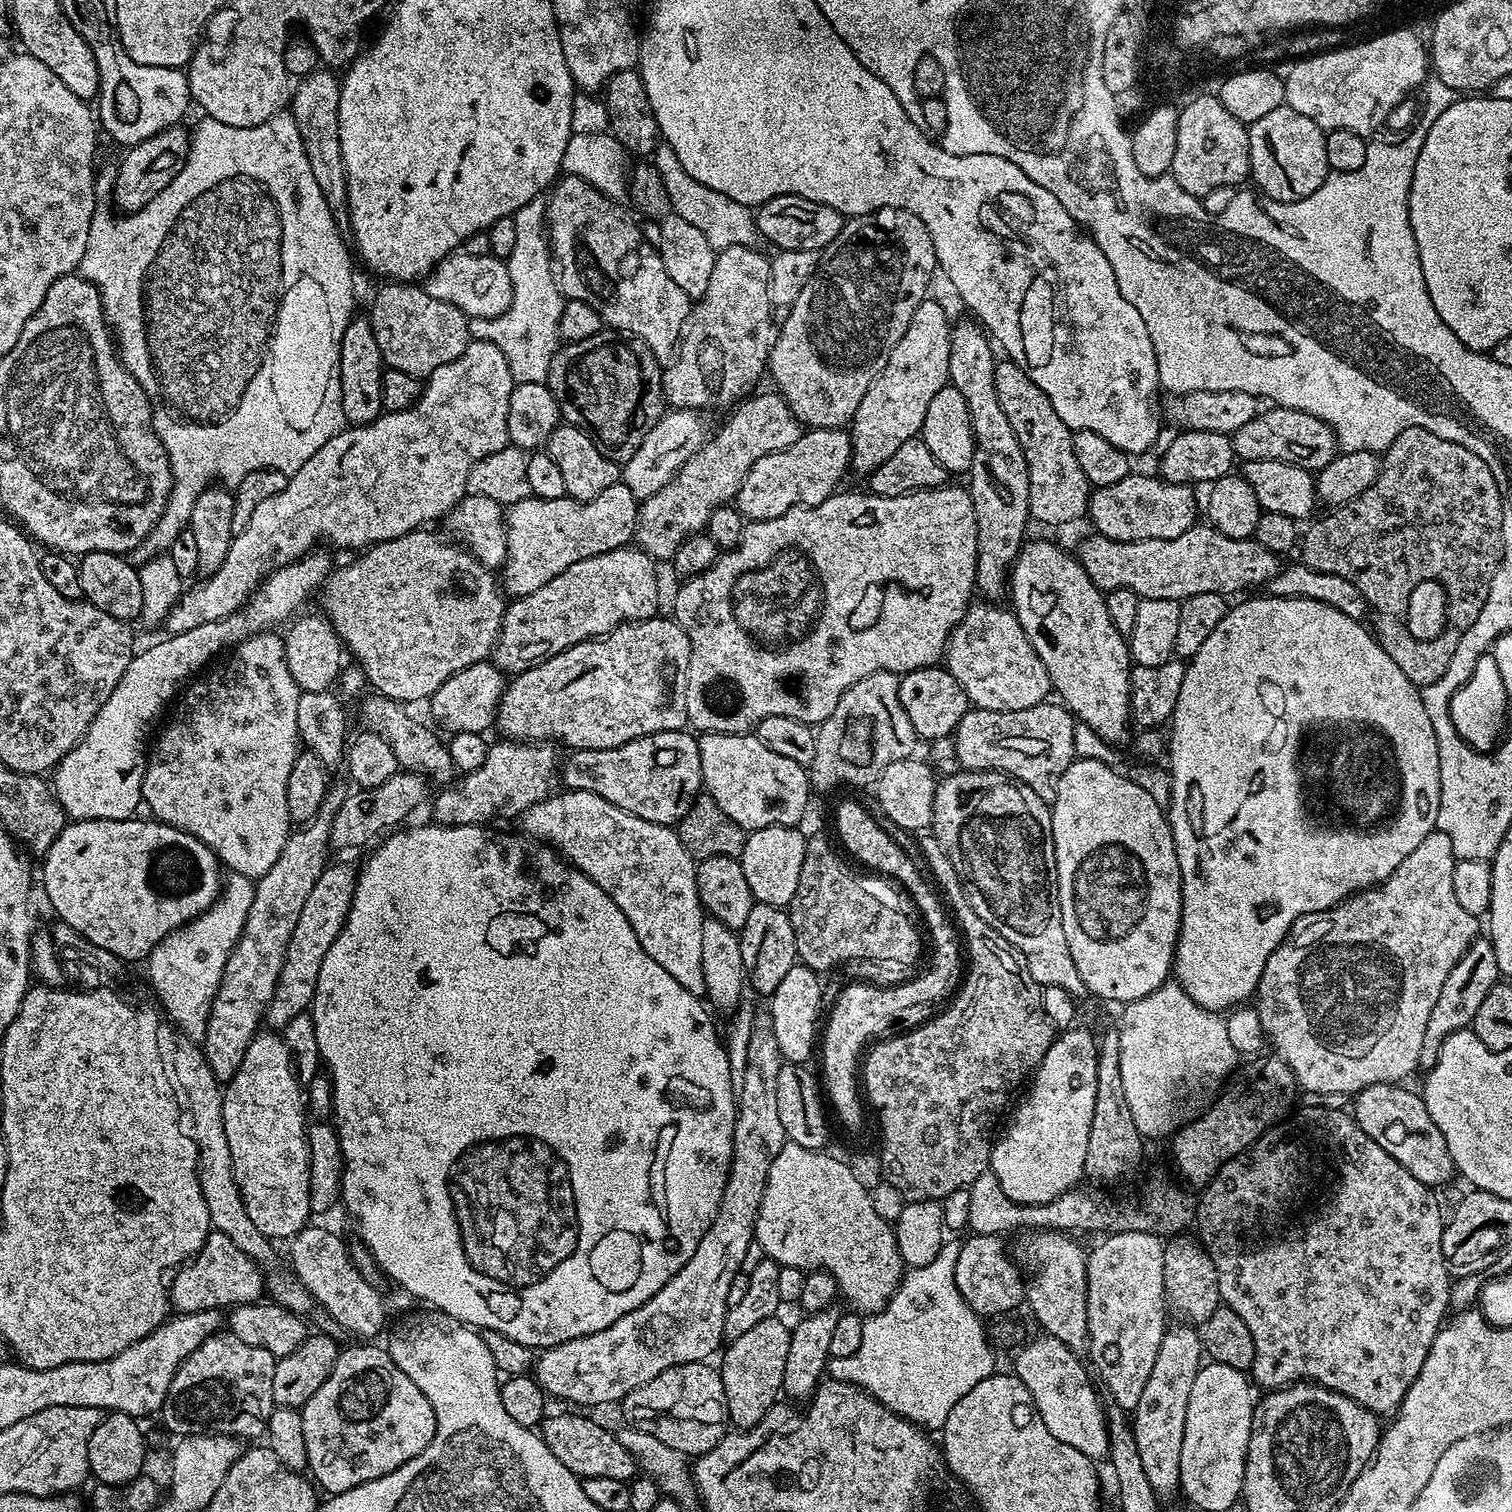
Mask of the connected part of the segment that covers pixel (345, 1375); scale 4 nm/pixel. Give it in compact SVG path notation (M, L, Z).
M345 1347L338 1362L334 1362L334 1370L330 1370L330 1378L326 1378L318 1394L304 1404L300 1417L302 1434L306 1434L307 1471L311 1479L321 1489L324 1487L328 1494L345 1492L398 1470L398 1466L422 1454L436 1433L436 1411L426 1394L422 1394L422 1390L418 1390L418 1386L414 1386L402 1370L398 1370L383 1347Z

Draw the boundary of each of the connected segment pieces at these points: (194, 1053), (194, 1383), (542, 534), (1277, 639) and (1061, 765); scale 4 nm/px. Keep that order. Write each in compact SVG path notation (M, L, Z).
M185 1036L179 1037L179 1039L176 1060L172 1068L179 1089L181 1086L186 1094L184 1102L192 1120L190 1132L193 1140L196 1141L199 1185L202 1186L202 1194L210 1213L212 1228L226 1234L238 1250L255 1261L261 1269L270 1272L277 1268L278 1256L274 1250L273 1241L263 1235L258 1230L258 1226L254 1225L254 1221L250 1219L240 1187L237 1185L237 1179L234 1178L233 1158L230 1155L230 1144L226 1139L225 1122L222 1121L224 1098L221 1081L210 1070L210 1066L204 1058L203 1049L195 1041L191 1041Z
M227 1330L216 1332L198 1346L174 1374L164 1399L163 1427L176 1438L201 1436L207 1432L237 1438L263 1437L274 1407L276 1361L277 1357L272 1356L270 1350L246 1346L242 1338Z
M622 482L602 490L598 498L586 501L573 500L570 496L540 500L530 495L522 502L507 505L504 525L508 527L508 558L502 569L503 591L512 598L534 594L534 590L546 586L550 578L558 578L558 574L574 566L574 562L582 562L582 558L594 558L598 554L625 547L636 535L636 516L639 513L640 505L635 494Z
M1261 594L1253 600L1242 601L1237 608L1236 605L1229 607L1222 622L1218 622L1217 628L1214 629L1214 634L1206 638L1202 650L1198 650L1198 654L1194 654L1187 661L1182 690L1178 690L1178 702L1174 706L1174 714L1166 732L1166 768L1172 778L1172 795L1168 800L1166 815L1178 854L1178 870L1182 874L1182 914L1176 943L1174 980L1184 987L1186 994L1190 994L1194 1002L1198 1002L1198 1006L1209 1008L1212 1012L1223 1013L1225 1010L1235 1009L1255 997L1262 970L1266 966L1266 958L1270 958L1270 954L1274 954L1274 950L1288 937L1288 931L1298 918L1332 908L1340 901L1355 896L1357 892L1363 892L1365 888L1381 884L1387 876L1394 874L1394 870L1398 870L1398 866L1402 866L1404 859L1418 847L1422 838L1426 838L1426 834L1436 831L1440 798L1416 798L1414 802L1404 806L1398 820L1388 827L1388 832L1380 832L1380 836L1346 834L1344 837L1337 837L1336 832L1316 833L1313 821L1308 820L1309 813L1300 808L1295 765L1298 740L1306 735L1312 720L1373 720L1375 724L1380 724L1380 728L1384 728L1384 732L1392 736L1392 744L1396 744L1396 752L1402 759L1401 767L1404 767L1406 784L1422 784L1422 790L1440 794L1438 738L1434 738L1434 726L1430 726L1426 706L1422 706L1420 689L1410 682L1410 678L1406 678L1406 674L1402 674L1402 670L1398 670L1398 662L1394 662L1394 658L1390 658L1386 650L1382 650L1375 635L1361 621L1346 618L1342 610L1334 610L1334 606L1326 606L1310 598Z
M1045 702L1017 712L991 712L972 708L958 722L954 733L956 760L969 772L995 770L1005 773L1021 784L1030 786L1038 798L1056 799L1058 778L1077 759L1074 750L1074 730L1077 721L1059 702Z

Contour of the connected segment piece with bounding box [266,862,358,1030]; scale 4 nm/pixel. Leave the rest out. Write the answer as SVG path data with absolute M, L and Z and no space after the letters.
M332 862L325 867L318 882L314 882L314 890L310 890L306 903L302 905L302 914L298 914L298 926L294 926L294 934L290 934L290 946L286 946L278 986L274 990L274 998L270 998L268 1003L266 1024L269 1029L283 1030L295 1015L303 1013L311 1005L318 970L322 970L322 958L326 958L326 950L334 946L334 938L338 938L348 917L357 875L355 867Z

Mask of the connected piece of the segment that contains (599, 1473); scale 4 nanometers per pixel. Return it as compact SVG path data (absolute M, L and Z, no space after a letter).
M560 1412L557 1416L549 1415L539 1425L540 1436L550 1446L550 1454L566 1466L575 1476L584 1480L590 1478L614 1478L625 1482L637 1475L638 1469L630 1450L618 1442L615 1431L603 1428L596 1420L588 1416L575 1416L572 1412Z

